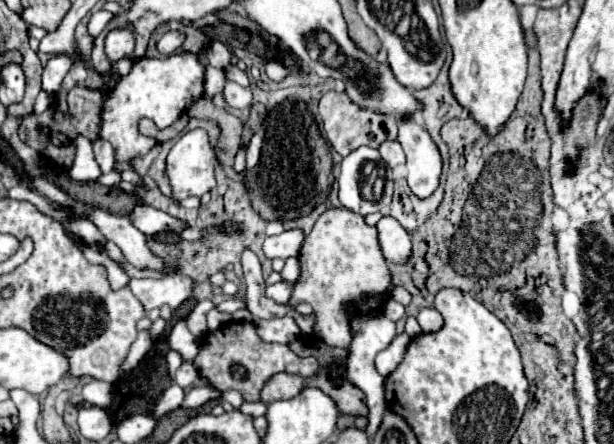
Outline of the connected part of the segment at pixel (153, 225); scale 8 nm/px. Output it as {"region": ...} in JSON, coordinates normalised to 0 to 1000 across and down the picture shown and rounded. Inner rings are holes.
{"region":[[[225,459],[212,491],[215,491],[215,505],[238,532],[251,532],[251,527],[261,527],[261,523],[293,527],[309,509],[306,500],[283,491],[270,477],[261,477],[244,459]]]}

